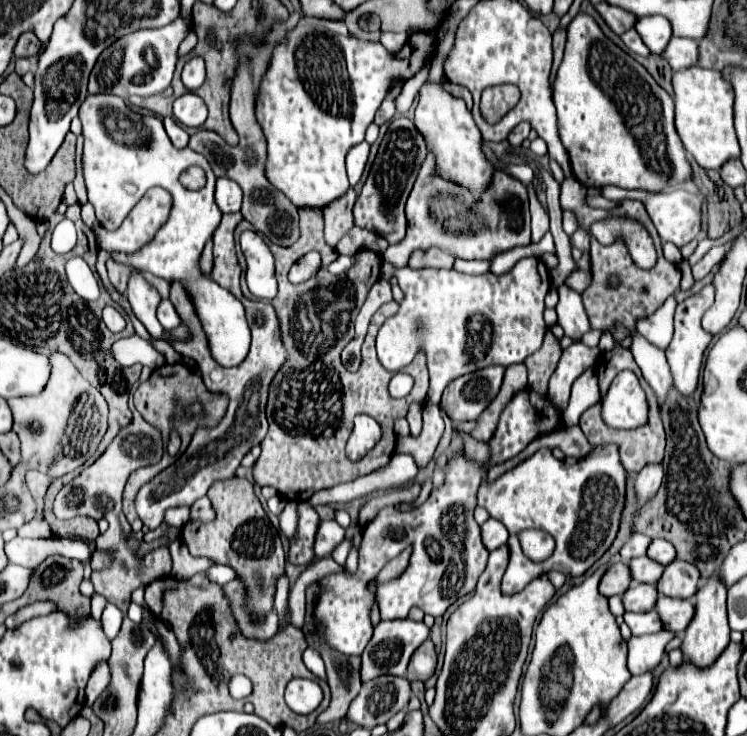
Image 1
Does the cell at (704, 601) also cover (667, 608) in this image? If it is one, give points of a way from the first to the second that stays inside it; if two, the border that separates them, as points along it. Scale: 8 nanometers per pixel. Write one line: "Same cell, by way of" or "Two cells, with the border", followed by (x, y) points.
Two cells, with the border (681, 635), (684, 634), (684, 632), (687, 630), (687, 625), (691, 622), (692, 616), (694, 615), (694, 603), (692, 598)

